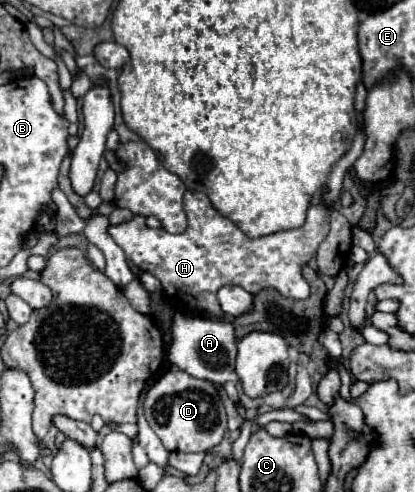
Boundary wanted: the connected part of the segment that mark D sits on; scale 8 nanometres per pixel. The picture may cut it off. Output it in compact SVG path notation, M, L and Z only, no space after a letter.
M171 367L149 391L143 403L149 427L163 441L167 451L203 453L219 445L227 433L227 415L213 383L189 377L185 371Z

